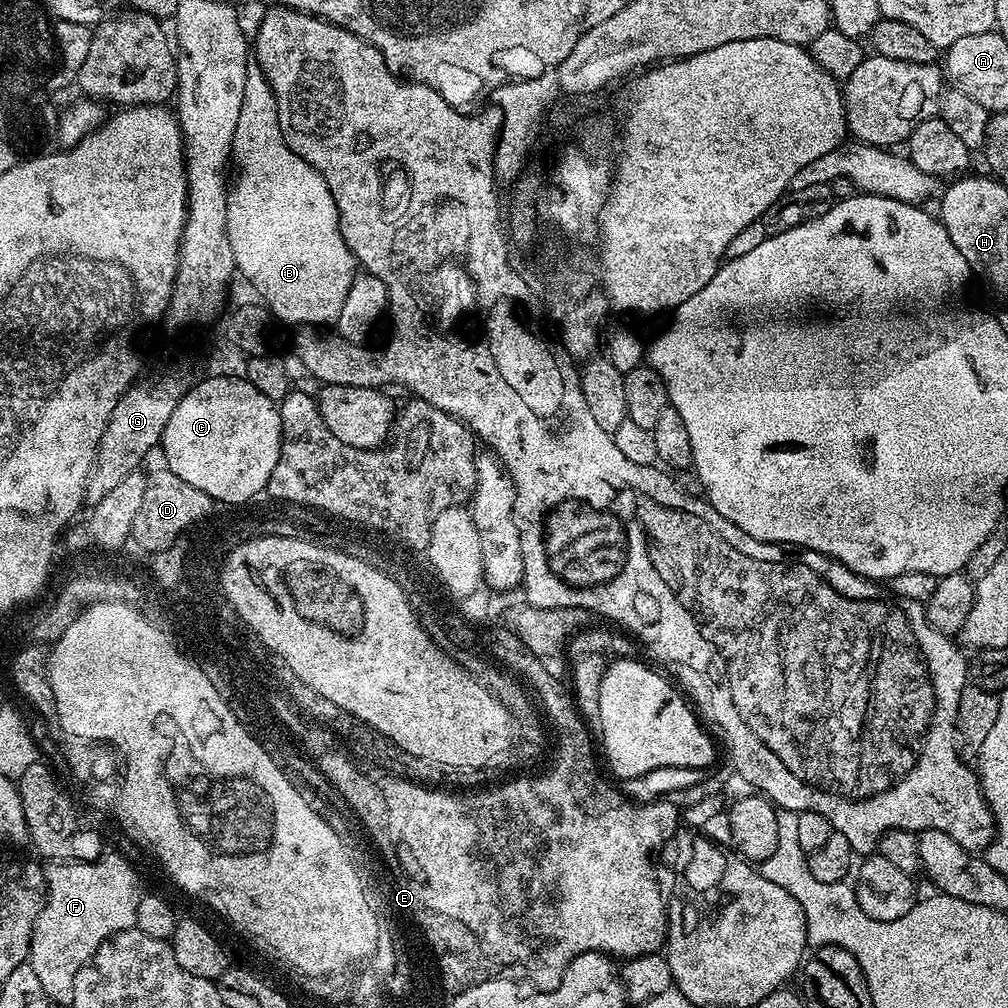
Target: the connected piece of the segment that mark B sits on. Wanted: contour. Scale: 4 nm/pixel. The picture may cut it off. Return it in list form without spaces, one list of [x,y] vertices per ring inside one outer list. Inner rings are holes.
[[[252,66],[248,69],[248,77],[246,78],[246,94],[244,95],[244,101],[242,102],[242,110],[240,111],[240,117],[238,118],[238,126],[236,127],[236,133],[234,134],[234,142],[232,143],[232,154],[231,159],[234,161],[235,167],[236,164],[240,167],[240,173],[236,176],[236,184],[234,180],[234,187],[230,192],[230,199],[228,201],[228,237],[230,238],[230,246],[234,250],[234,258],[236,259],[236,267],[238,269],[239,275],[242,277],[245,276],[246,279],[249,280],[250,283],[253,284],[254,287],[260,291],[259,299],[263,301],[265,305],[270,309],[271,315],[275,317],[277,321],[285,320],[286,323],[292,324],[291,326],[301,326],[301,325],[317,325],[317,326],[327,326],[331,325],[333,321],[335,321],[336,317],[340,315],[340,311],[342,310],[342,302],[346,302],[346,294],[350,290],[350,286],[352,285],[353,280],[356,279],[358,272],[358,261],[356,259],[356,255],[350,251],[348,248],[348,243],[344,240],[344,235],[340,232],[340,212],[336,209],[336,200],[332,196],[332,191],[330,190],[330,186],[325,182],[322,178],[322,174],[318,170],[314,170],[314,166],[310,166],[305,162],[301,156],[298,154],[294,154],[294,150],[290,150],[290,146],[286,142],[286,138],[282,134],[282,126],[278,122],[278,110],[276,109],[276,99],[274,98],[274,94],[272,93],[272,87],[270,86],[270,82],[264,76],[264,71],[260,69],[259,66]]]

